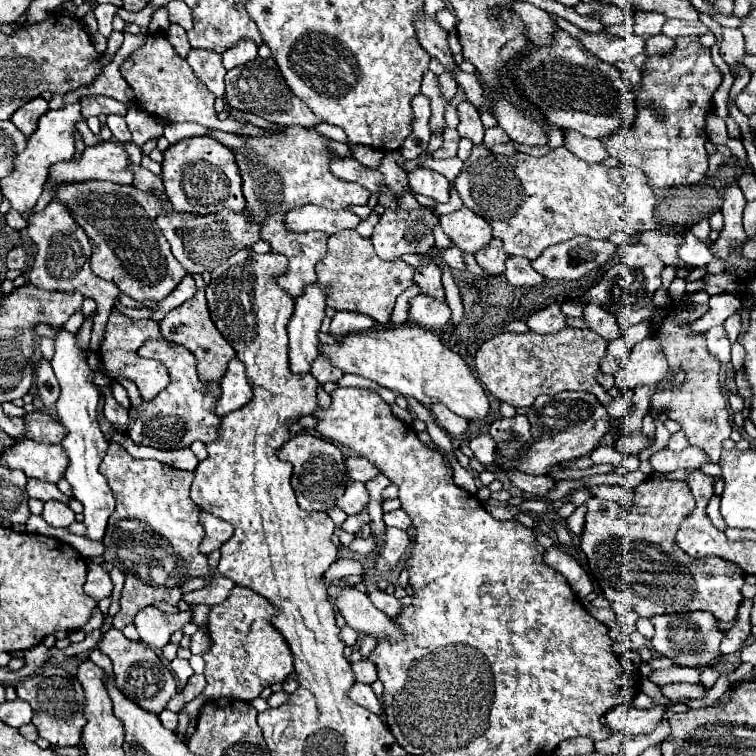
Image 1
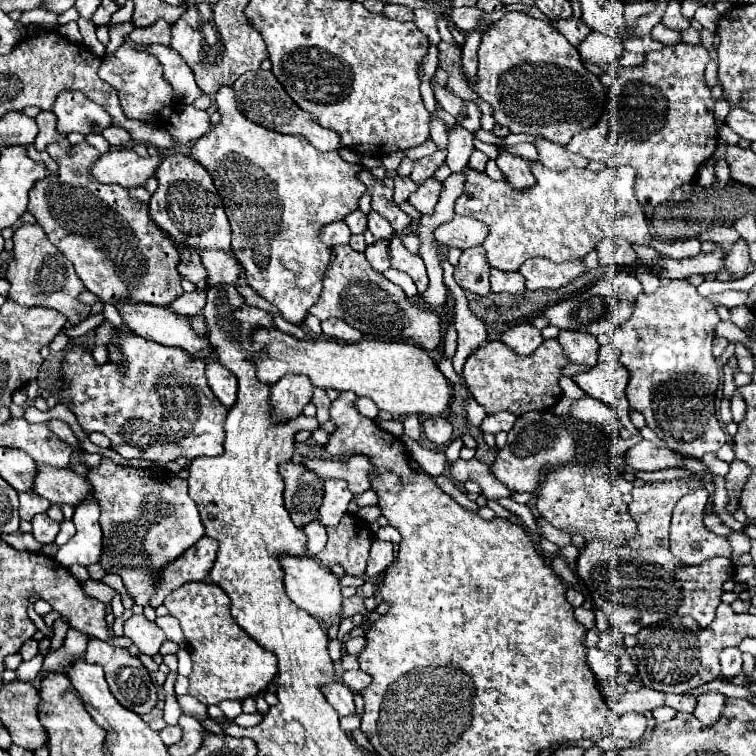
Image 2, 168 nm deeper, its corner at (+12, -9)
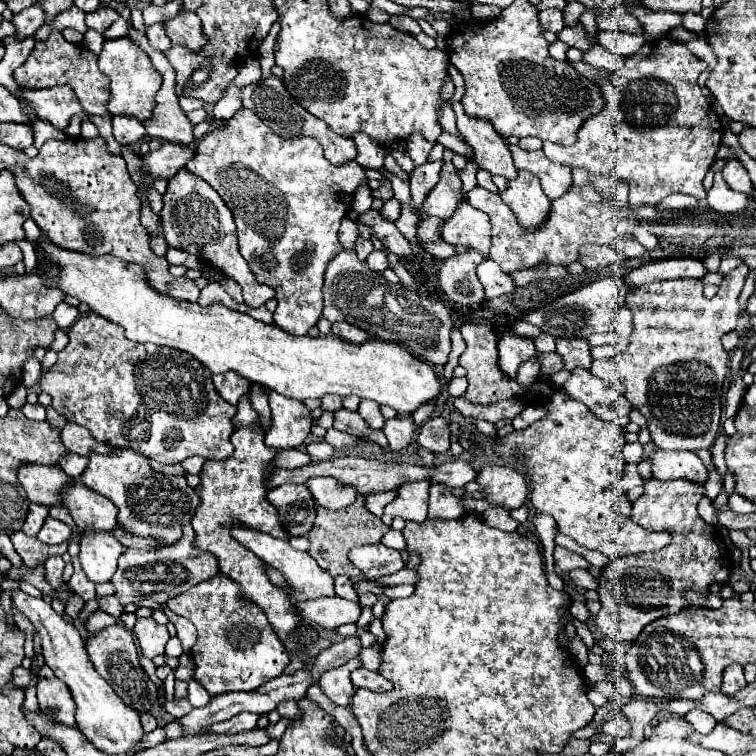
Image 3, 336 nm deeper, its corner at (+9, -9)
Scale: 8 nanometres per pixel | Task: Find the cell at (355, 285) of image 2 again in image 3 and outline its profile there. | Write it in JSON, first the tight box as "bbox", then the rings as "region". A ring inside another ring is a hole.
{"bbox":[323,249,453,365],"region":[[[343,249],[329,261],[323,285],[323,303],[323,317],[331,323],[347,321],[377,339],[403,345],[411,355],[429,365],[447,363],[447,355],[451,351],[449,331],[453,327],[447,307],[443,303],[419,297],[405,285],[387,283],[381,273],[371,271],[363,261],[357,259],[355,249]]]}

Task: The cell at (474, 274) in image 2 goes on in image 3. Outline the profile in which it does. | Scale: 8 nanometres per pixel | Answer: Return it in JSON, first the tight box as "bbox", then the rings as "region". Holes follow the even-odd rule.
{"bbox":[439,249,483,305],"region":[[[475,249],[443,261],[439,271],[439,285],[451,301],[459,305],[473,305],[483,301],[483,287],[477,279],[477,265],[481,261],[483,255],[475,253]]]}

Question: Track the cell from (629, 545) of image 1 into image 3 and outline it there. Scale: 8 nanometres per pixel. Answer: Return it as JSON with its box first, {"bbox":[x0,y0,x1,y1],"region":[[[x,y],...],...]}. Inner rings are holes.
{"bbox":[595,477,731,641],"region":[[[655,477],[645,481],[643,495],[633,503],[631,519],[649,531],[671,531],[673,541],[667,549],[655,553],[641,553],[641,555],[627,555],[621,559],[613,559],[609,567],[601,571],[601,579],[599,579],[601,611],[595,619],[595,627],[605,637],[615,641],[635,641],[647,623],[681,611],[681,607],[687,605],[683,597],[685,591],[709,593],[711,581],[723,583],[729,579],[731,561],[727,559],[729,557],[727,545],[723,543],[719,531],[713,525],[711,525],[711,533],[707,533],[707,523],[697,515],[697,503],[703,497],[703,491],[705,491],[703,485],[691,485],[691,481],[659,481]]]}

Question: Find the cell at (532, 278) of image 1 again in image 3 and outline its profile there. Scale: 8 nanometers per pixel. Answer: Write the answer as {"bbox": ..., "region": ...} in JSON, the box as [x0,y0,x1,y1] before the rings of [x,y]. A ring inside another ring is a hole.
{"bbox":[477,259,515,299],"region":[[[487,259],[487,261],[483,261],[479,265],[477,277],[479,277],[481,285],[483,285],[485,299],[495,299],[495,297],[511,293],[515,289],[515,283],[511,281],[511,277],[507,273],[503,273],[501,267],[491,259]]]}

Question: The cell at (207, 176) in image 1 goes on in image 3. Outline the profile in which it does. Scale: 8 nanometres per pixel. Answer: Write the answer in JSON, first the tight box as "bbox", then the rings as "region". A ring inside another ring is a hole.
{"bbox":[159,169,275,307],"region":[[[181,169],[175,177],[169,179],[169,187],[167,193],[163,195],[163,209],[159,217],[161,217],[161,233],[169,243],[169,247],[183,249],[203,259],[211,267],[217,267],[229,279],[237,281],[243,289],[243,299],[249,307],[261,307],[265,305],[267,299],[275,297],[275,289],[259,283],[251,273],[247,261],[239,253],[233,213],[223,203],[219,193],[215,193],[215,189],[207,185],[207,181],[195,177],[193,173],[187,173],[187,169]]]}

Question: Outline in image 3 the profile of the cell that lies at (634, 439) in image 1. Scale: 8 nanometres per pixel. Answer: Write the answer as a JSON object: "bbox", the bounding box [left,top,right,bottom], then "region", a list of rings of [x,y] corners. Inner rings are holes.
{"bbox":[651,451,707,483],"region":[[[653,451],[651,453],[651,471],[661,481],[671,479],[687,479],[693,483],[705,483],[707,481],[707,467],[703,461],[691,451],[691,453],[667,453],[667,451]]]}

